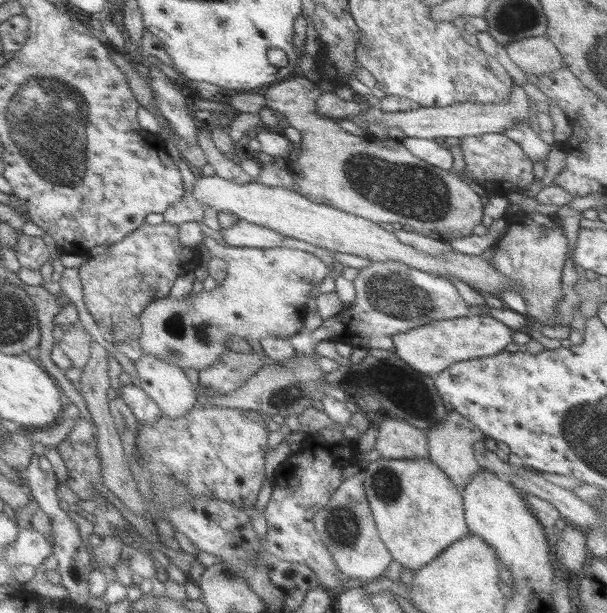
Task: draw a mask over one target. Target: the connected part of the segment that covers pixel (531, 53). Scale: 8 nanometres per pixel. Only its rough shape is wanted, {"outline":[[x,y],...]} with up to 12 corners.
{"outline":[[545,35],[513,41],[508,58],[529,75],[564,67]]}

